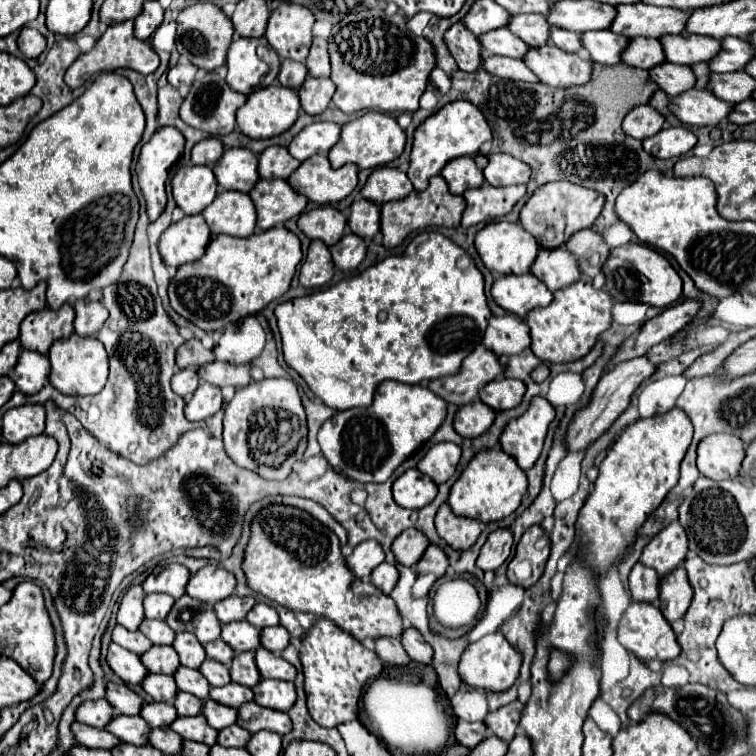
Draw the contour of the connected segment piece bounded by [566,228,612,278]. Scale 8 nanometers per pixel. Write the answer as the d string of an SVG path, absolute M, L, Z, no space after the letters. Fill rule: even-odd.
M592 228L574 232L570 236L570 242L566 242L566 246L570 248L570 252L576 254L582 274L586 274L590 278L594 278L602 270L604 262L610 256L610 250L612 250L604 242L604 238L598 232L594 232Z

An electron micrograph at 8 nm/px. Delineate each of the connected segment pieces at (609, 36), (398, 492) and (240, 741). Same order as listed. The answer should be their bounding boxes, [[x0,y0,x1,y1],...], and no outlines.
[[582,30,628,64],[392,468,438,510],[216,724,250,748]]

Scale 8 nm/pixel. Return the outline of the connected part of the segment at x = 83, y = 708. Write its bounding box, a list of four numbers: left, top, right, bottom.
[76,698,114,728]

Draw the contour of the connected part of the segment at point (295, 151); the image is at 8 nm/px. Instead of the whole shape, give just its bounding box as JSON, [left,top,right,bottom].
[288,122,340,162]

